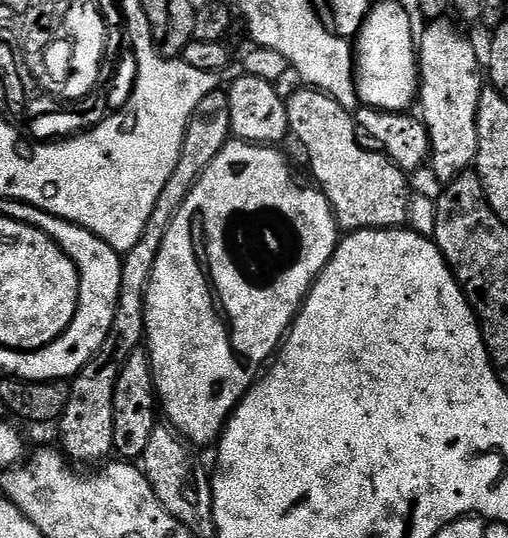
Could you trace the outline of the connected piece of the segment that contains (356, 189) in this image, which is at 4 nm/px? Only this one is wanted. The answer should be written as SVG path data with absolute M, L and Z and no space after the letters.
M310 86L300 87L300 92L295 92L290 97L286 97L287 104L287 127L289 129L290 135L292 137L296 136L299 139L299 144L301 147L307 151L307 156L311 159L311 172L315 175L314 183L317 185L320 192L325 194L325 198L329 202L331 207L331 213L335 215L335 223L339 225L340 229L343 230L358 230L361 228L397 228L408 223L409 217L407 214L407 206L409 203L409 191L407 192L407 180L408 177L400 170L400 168L388 160L382 152L378 150L372 150L370 147L361 145L355 141L355 136L357 137L357 125L355 122L355 117L352 115L348 109L340 106L333 97L327 95L325 92L320 92Z

